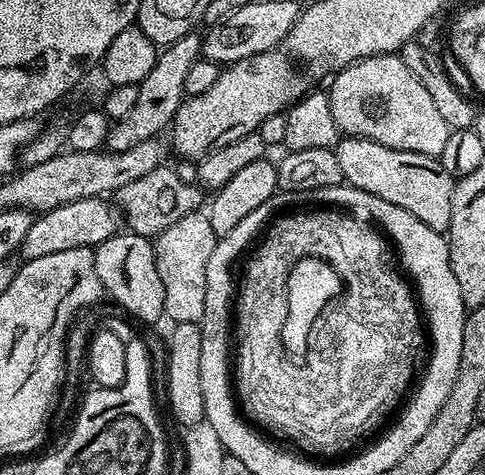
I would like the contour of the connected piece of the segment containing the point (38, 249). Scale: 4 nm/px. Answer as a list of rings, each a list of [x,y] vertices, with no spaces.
[[[88,197],[85,201],[71,201],[39,214],[33,220],[30,231],[26,231],[26,237],[18,248],[19,255],[22,255],[24,261],[33,261],[42,255],[54,255],[58,251],[95,247],[110,239],[117,232],[118,215],[111,204],[108,206],[104,202],[99,197]]]

